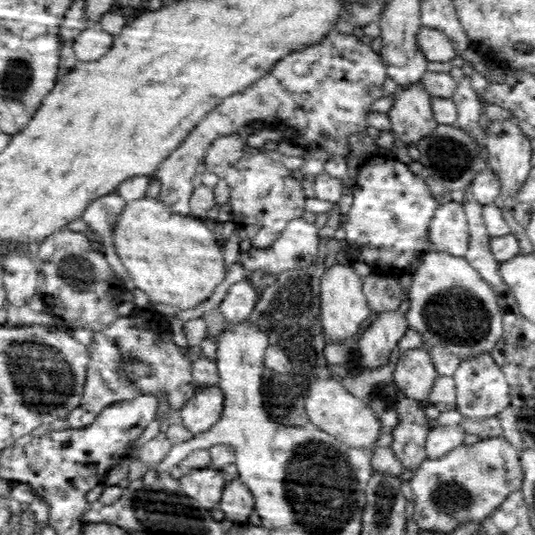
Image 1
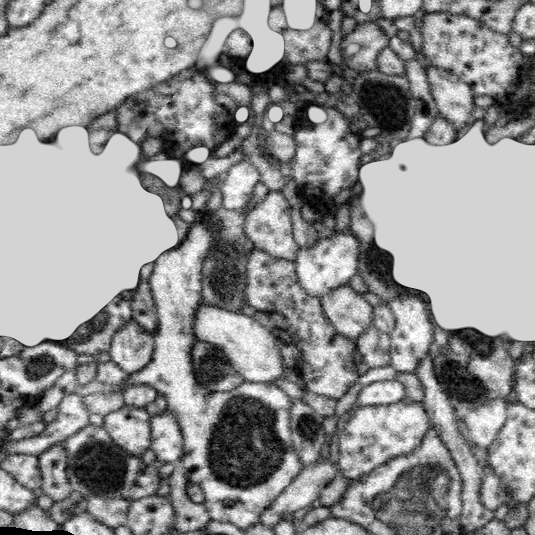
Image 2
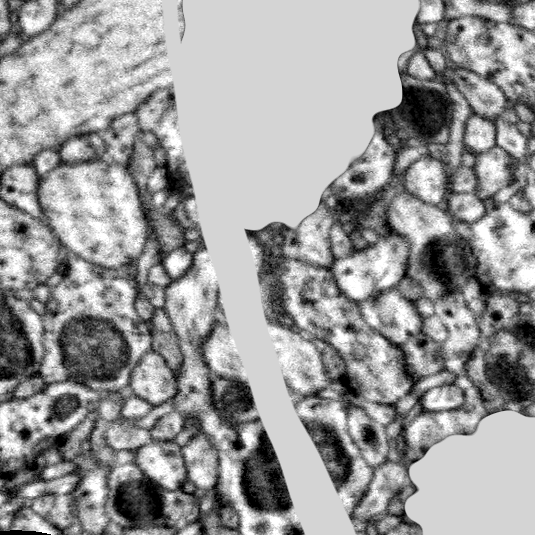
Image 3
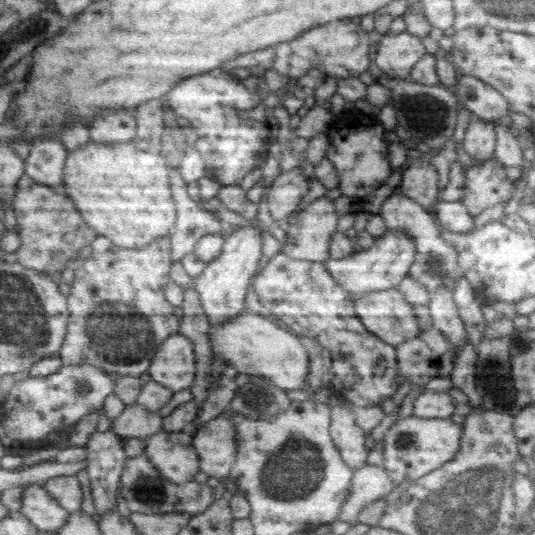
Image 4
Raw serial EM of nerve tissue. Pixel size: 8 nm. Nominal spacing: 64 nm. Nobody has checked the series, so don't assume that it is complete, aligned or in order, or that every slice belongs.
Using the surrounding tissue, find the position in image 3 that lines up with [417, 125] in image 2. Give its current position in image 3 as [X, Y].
[456, 130]

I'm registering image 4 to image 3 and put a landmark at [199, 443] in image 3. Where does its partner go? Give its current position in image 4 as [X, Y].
[214, 433]

